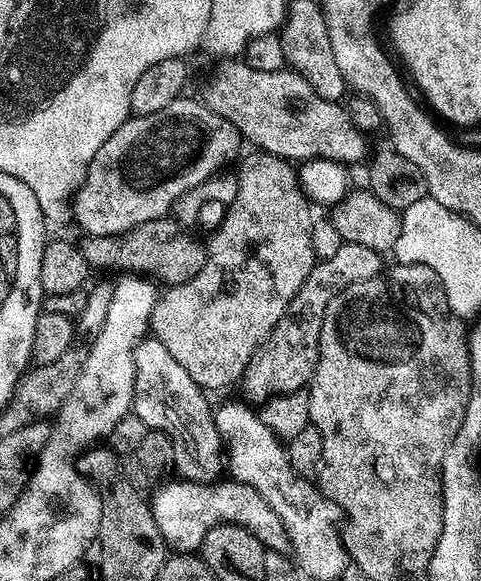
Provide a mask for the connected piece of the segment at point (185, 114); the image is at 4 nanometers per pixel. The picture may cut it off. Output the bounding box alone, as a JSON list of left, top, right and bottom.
[73,96,241,238]

